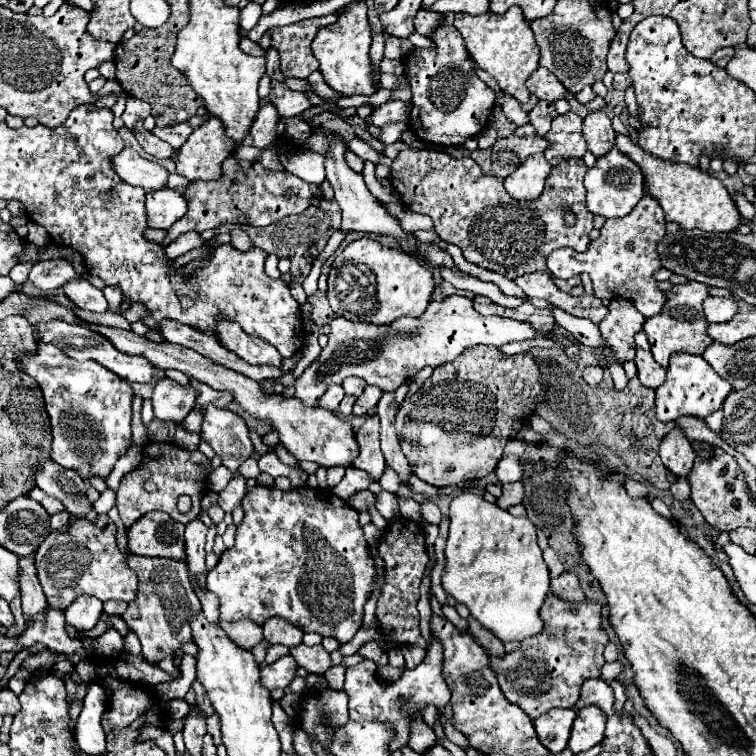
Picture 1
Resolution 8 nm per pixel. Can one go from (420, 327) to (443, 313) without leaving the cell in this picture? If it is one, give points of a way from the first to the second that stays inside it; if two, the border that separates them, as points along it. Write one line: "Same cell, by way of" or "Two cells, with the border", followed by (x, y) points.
Same cell, by way of (431, 325)

